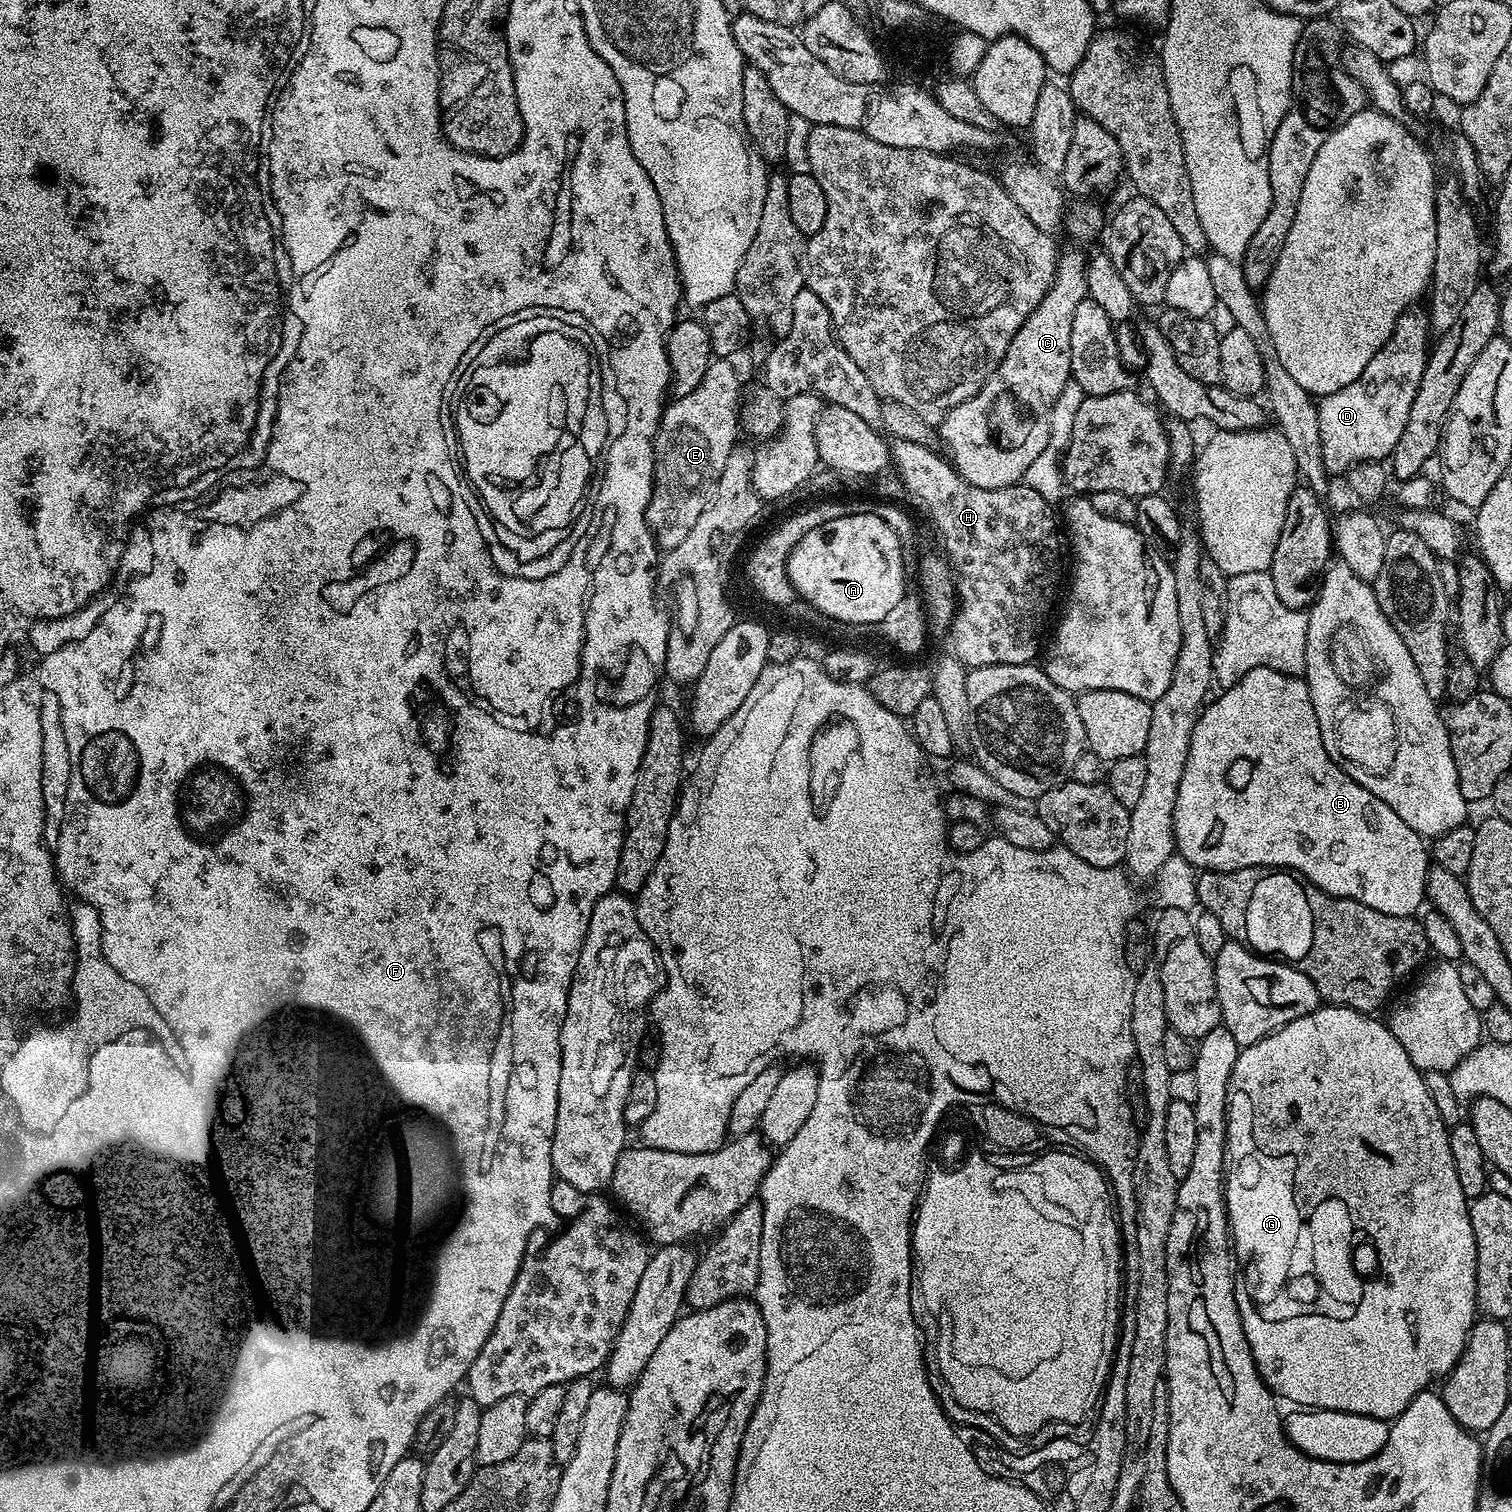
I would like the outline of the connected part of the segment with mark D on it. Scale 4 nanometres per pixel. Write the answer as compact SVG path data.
M1416 311L1403 312L1392 337L1370 362L1366 362L1366 370L1362 370L1350 386L1342 386L1342 390L1334 390L1334 394L1319 397L1317 420L1321 458L1328 474L1355 469L1369 462L1387 461L1394 446L1398 446L1398 438L1402 438L1410 418L1410 406L1416 401L1416 391L1430 351L1428 313Z

